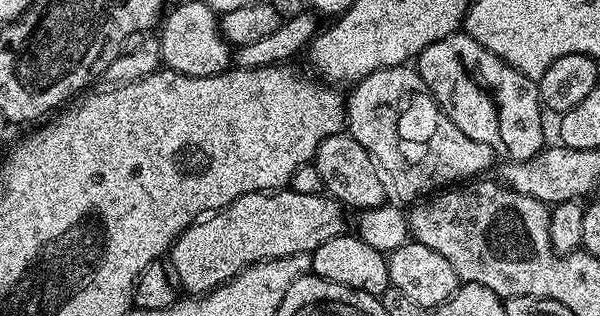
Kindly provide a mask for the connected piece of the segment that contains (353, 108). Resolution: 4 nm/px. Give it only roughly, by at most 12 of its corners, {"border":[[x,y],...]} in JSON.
{"border":[[412,66],[347,95],[348,134],[412,204],[485,173]]}

